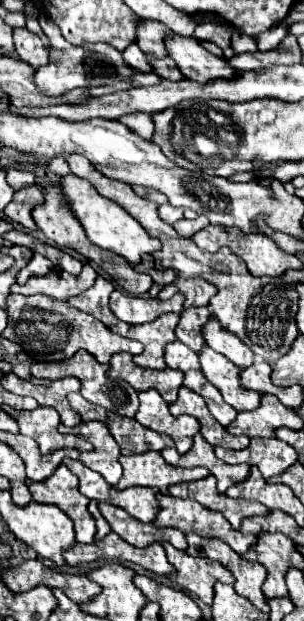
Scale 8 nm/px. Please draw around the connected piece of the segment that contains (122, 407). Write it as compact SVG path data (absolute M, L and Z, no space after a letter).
M78 351L74 353L70 359L64 359L64 361L54 361L54 363L34 363L32 365L32 375L38 377L38 379L50 379L50 381L56 381L56 379L62 379L66 375L74 375L82 381L82 397L88 399L90 403L94 405L100 405L112 413L118 413L118 415L124 415L124 417L134 417L136 415L136 409L138 409L138 395L136 395L136 389L130 387L126 381L122 379L110 379L106 375L106 369L108 365L102 365L98 361L94 361L94 357L86 351Z

